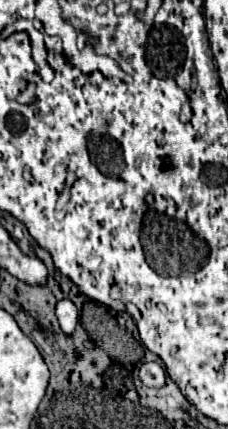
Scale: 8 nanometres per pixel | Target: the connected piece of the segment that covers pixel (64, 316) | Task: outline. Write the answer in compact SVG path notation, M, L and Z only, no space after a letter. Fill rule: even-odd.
M60 300L58 306L56 306L56 316L58 316L60 328L66 334L72 334L74 328L76 328L76 322L78 322L78 310L76 310L76 306L70 300Z

